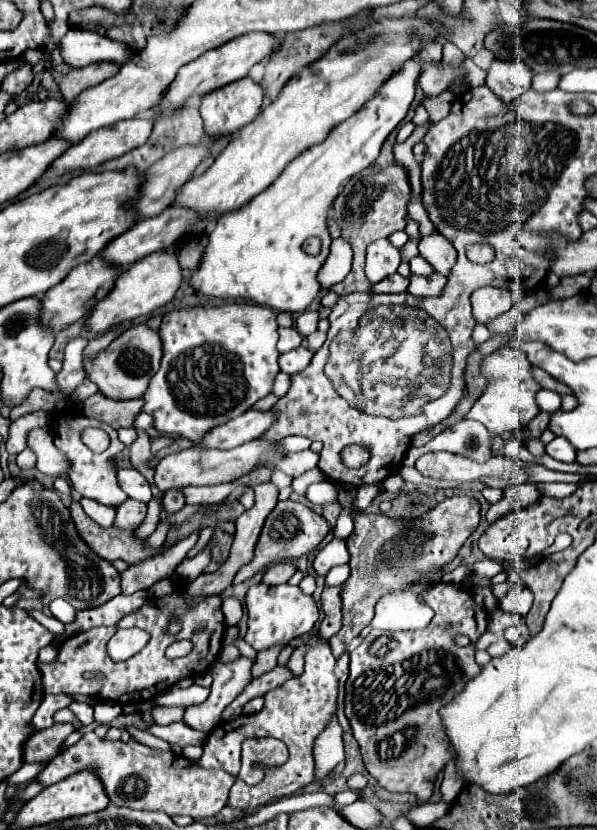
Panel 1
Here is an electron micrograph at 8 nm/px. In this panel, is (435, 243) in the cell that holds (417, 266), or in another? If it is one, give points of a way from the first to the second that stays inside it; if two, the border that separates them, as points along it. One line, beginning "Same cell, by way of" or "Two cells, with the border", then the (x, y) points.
Two cells, with the border (418, 254), (421, 254), (425, 259), (427, 259), (427, 261), (429, 261), (429, 263), (432, 265), (432, 268), (434, 269), (434, 272)

